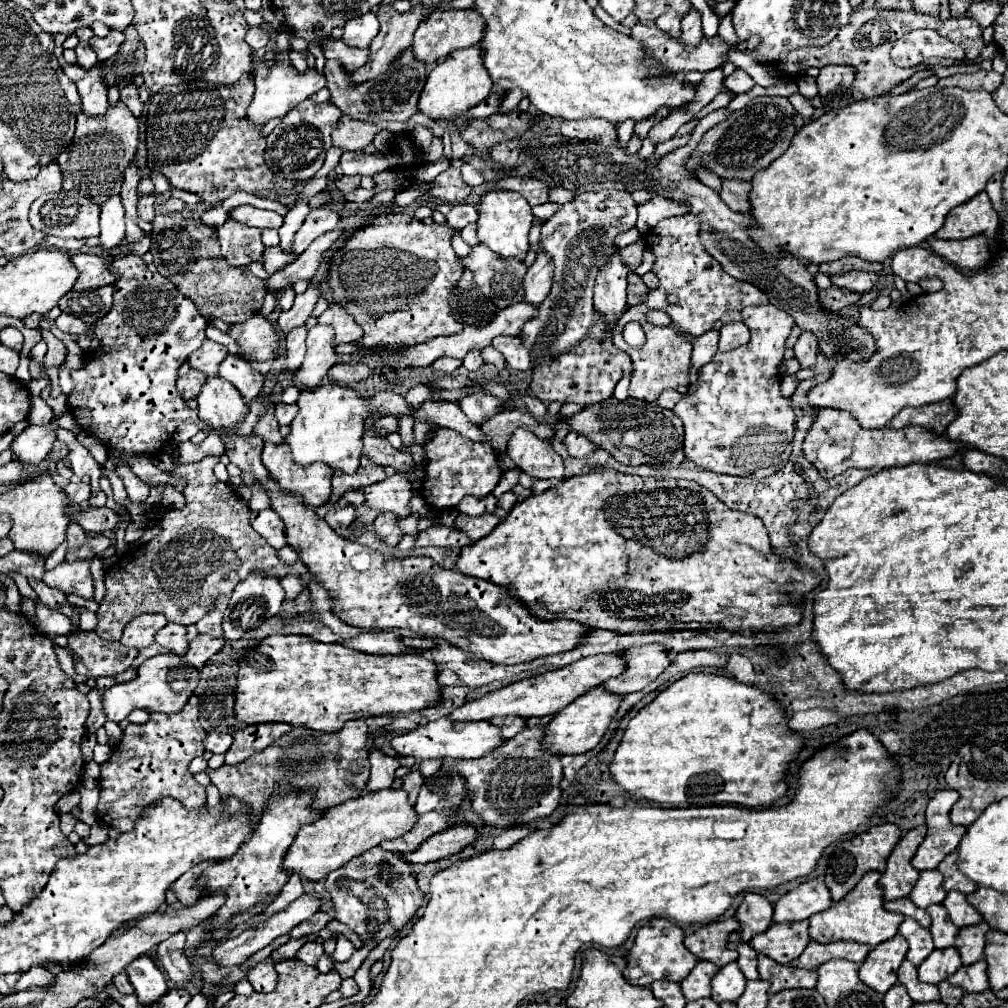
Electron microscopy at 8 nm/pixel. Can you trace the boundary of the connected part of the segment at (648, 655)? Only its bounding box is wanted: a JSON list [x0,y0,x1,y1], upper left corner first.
[604,644,668,694]

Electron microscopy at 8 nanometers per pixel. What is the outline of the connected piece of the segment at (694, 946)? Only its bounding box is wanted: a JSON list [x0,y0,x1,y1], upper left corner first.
[684,918,740,968]

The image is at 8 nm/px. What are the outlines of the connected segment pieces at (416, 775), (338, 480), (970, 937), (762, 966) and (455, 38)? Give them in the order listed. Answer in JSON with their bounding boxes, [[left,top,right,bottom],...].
[[402,770,424,800],[330,474,370,502],[954,922,990,964],[758,954,816,994],[414,8,484,64]]

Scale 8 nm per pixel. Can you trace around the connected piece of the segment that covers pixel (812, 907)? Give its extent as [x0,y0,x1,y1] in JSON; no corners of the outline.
[774,880,832,922]

